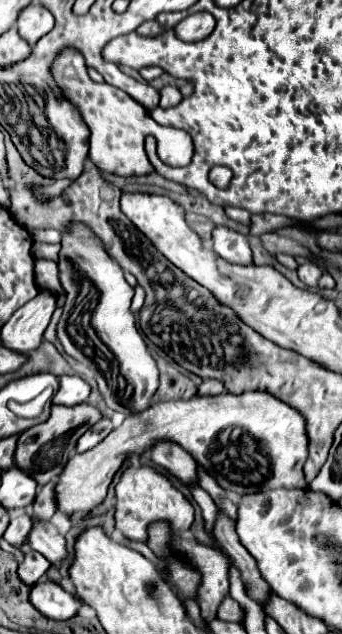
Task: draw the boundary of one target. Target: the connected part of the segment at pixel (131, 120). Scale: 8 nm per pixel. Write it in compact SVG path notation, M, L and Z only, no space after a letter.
M67 46L59 56L55 56L51 64L51 76L61 90L61 94L81 112L85 124L89 126L89 160L101 170L111 172L123 178L129 176L143 176L155 172L153 164L147 160L143 140L147 134L155 136L159 142L159 156L169 166L185 166L191 160L193 154L193 142L191 136L177 128L167 128L157 124L149 110L137 104L131 96L127 96L123 90L111 86L111 84L97 84L89 78L85 60L79 50Z

